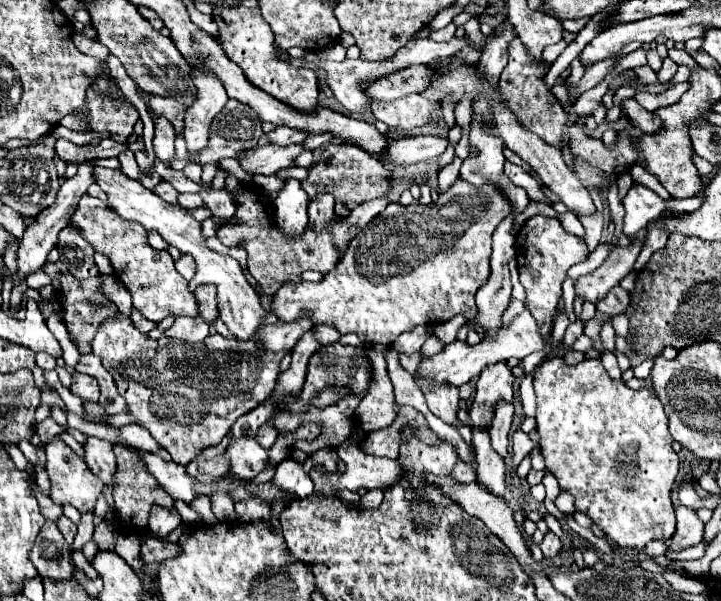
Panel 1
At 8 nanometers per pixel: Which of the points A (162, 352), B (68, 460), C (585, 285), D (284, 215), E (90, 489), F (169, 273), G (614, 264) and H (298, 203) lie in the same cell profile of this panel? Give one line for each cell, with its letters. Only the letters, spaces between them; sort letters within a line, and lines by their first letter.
A
B E
C G
D H
F

